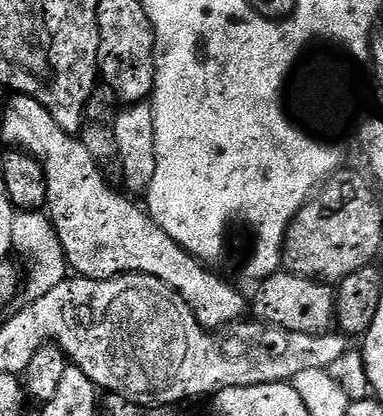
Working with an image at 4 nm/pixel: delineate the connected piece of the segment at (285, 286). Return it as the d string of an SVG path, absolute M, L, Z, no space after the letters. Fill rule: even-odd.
M279 271L273 273L271 277L265 278L259 285L262 286L259 287L254 301L252 297L252 313L255 313L260 320L267 321L267 326L286 331L300 331L304 335L320 335L331 332L336 321L334 316L336 289L333 284L314 281L310 277L301 277L289 271Z

